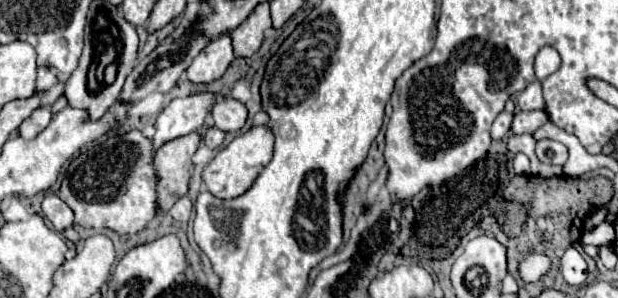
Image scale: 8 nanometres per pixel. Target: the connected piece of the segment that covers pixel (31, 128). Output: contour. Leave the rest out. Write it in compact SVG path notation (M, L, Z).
M37 108L27 120L23 120L23 124L19 126L19 134L21 138L35 138L37 134L41 134L41 130L45 130L49 122L51 122L51 112L47 108Z

